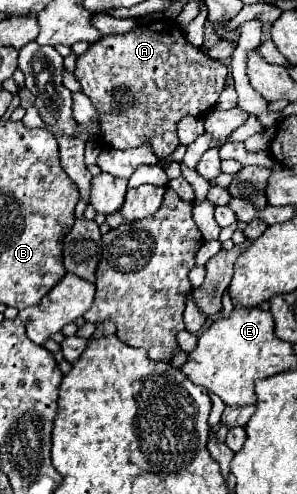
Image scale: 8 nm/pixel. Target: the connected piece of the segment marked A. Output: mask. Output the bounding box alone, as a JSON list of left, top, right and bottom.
[74,18,228,158]

